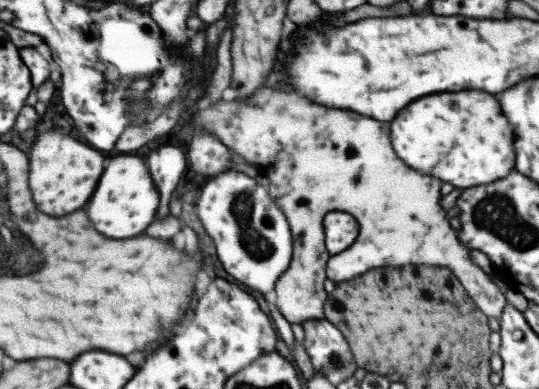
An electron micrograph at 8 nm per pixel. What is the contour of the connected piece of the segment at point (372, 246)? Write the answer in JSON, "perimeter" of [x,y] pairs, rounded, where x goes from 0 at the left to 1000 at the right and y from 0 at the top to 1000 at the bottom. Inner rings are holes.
{"perimeter":[[[479,226],[458,257],[421,249],[388,278],[367,283],[354,306],[364,332],[378,324],[436,393],[475,429],[499,460],[494,478],[501,506],[523,537],[542,589],[544,656],[536,692],[512,722],[510,792],[534,830],[560,830],[575,820],[597,820],[601,771],[609,756],[597,725],[609,715],[620,728],[653,717],[694,686],[746,686],[746,681],[798,681],[824,686],[855,728],[881,787],[904,817],[924,823],[941,781],[931,735],[872,674],[868,640],[846,609],[827,560],[827,537],[814,524],[820,465],[790,455],[757,429],[727,383],[720,352],[720,321],[712,311],[686,306],[649,280],[612,280],[579,265],[549,239],[523,239]],[[636,542],[647,548],[664,576],[660,614],[638,645],[610,658],[599,622],[597,566],[603,548]]]}

